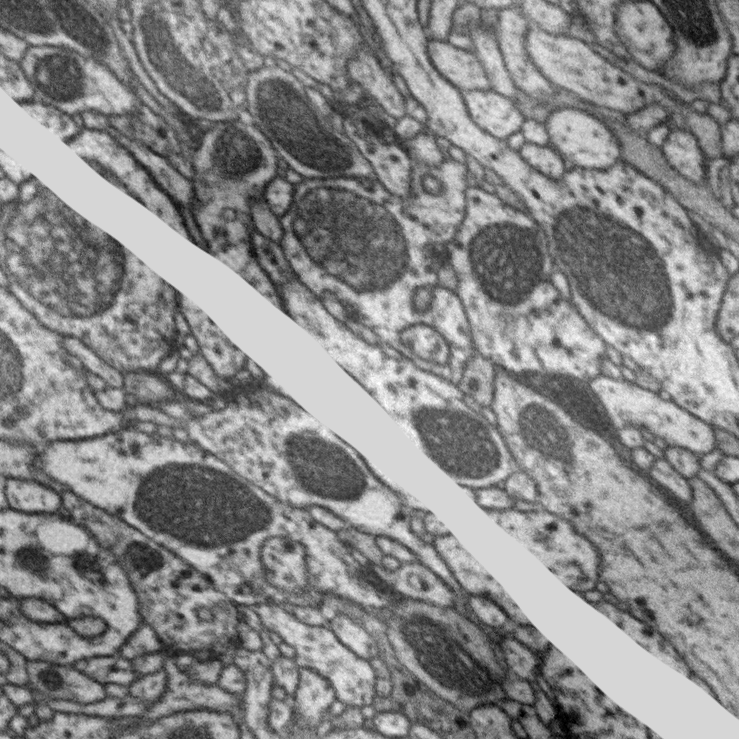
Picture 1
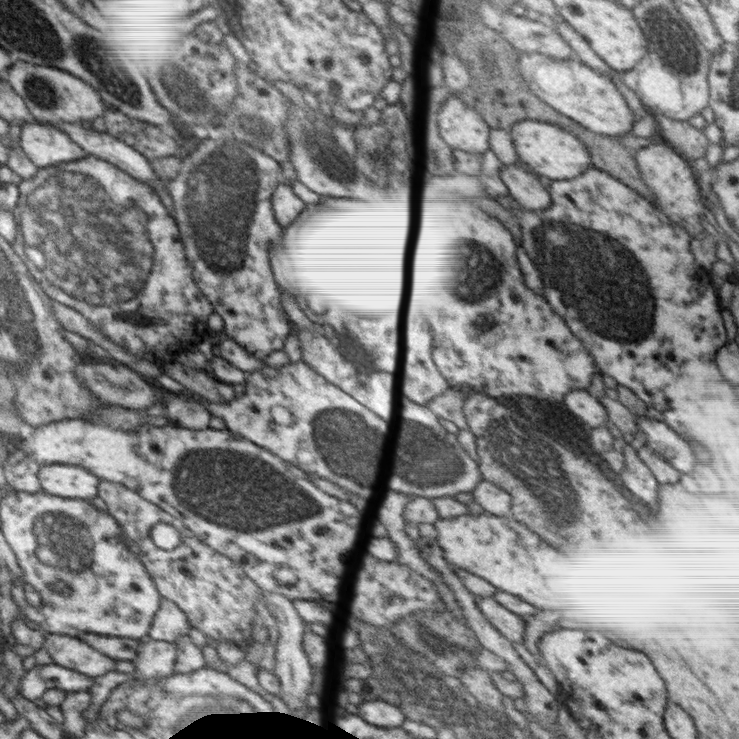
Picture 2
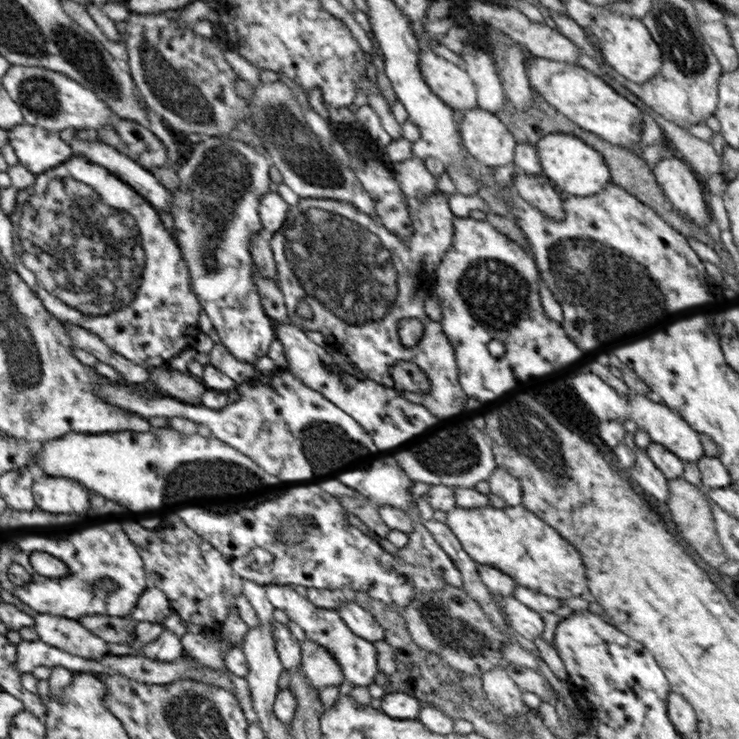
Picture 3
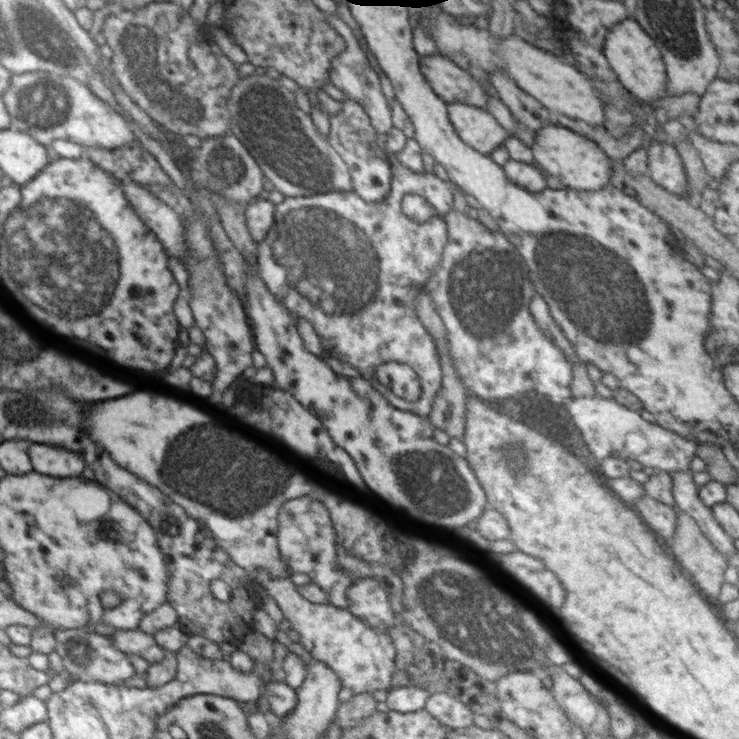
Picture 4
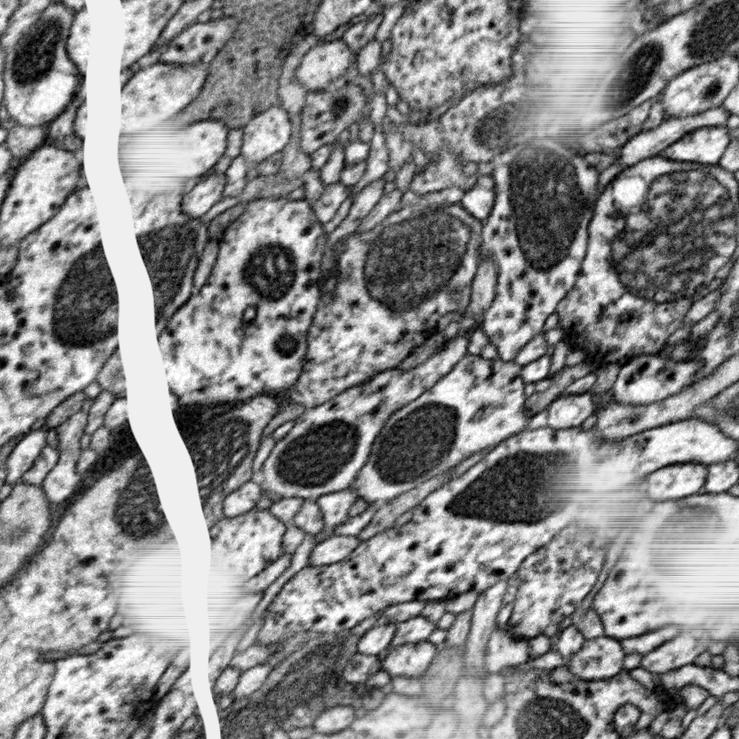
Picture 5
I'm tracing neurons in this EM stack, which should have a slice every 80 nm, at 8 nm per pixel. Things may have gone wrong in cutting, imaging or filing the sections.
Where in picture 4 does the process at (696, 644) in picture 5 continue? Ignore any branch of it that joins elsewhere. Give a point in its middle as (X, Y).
(87, 657)

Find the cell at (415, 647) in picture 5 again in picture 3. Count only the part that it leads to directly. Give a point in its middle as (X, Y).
(321, 667)

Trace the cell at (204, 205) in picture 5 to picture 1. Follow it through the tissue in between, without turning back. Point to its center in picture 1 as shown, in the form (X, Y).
(545, 160)

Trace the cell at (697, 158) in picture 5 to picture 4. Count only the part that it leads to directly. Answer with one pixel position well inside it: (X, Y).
(21, 157)

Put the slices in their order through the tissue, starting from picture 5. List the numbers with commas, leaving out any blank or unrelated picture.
5, 2, 3, 1, 4

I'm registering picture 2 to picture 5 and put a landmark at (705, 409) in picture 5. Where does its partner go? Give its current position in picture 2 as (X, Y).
(47, 411)

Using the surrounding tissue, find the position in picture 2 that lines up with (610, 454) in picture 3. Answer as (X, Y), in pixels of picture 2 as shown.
(601, 465)

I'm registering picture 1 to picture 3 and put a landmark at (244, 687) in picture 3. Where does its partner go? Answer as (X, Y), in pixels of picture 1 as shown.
(241, 704)

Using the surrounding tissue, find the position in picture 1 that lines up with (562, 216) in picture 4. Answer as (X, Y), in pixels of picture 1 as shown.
(579, 195)

